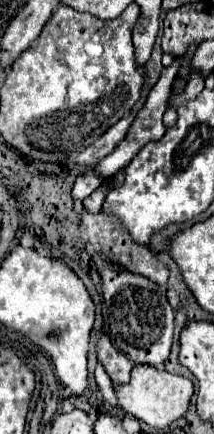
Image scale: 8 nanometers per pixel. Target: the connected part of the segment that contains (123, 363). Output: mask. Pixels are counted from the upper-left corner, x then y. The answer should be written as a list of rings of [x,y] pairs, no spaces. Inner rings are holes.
[[[105,333],[97,335],[97,359],[103,363],[113,383],[127,383],[133,363],[113,347]]]

